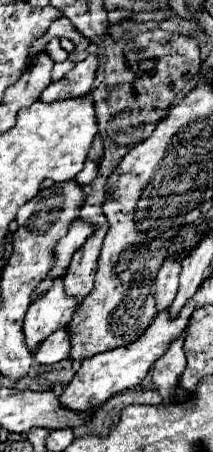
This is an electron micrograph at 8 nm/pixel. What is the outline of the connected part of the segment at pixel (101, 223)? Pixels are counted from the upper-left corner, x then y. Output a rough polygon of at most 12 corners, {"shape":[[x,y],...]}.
{"shape":[[107,217],[87,219],[93,235],[73,253],[67,293],[83,299],[93,289]]}

